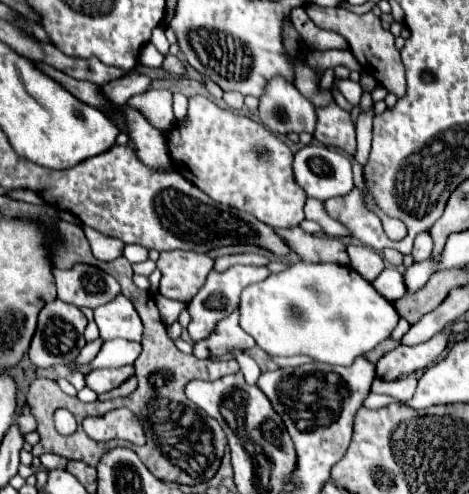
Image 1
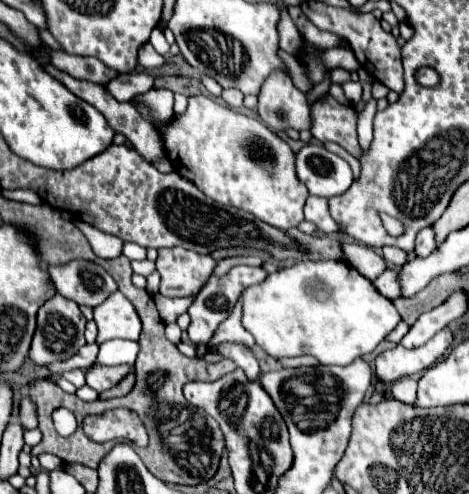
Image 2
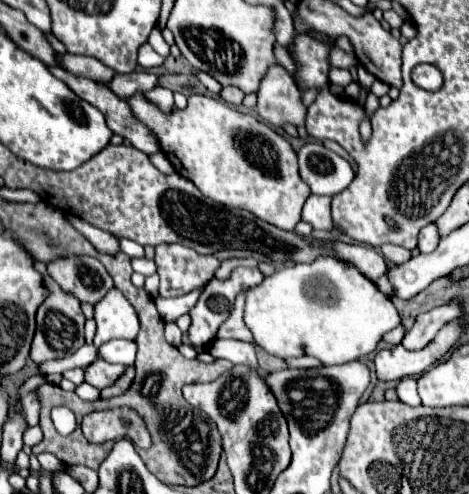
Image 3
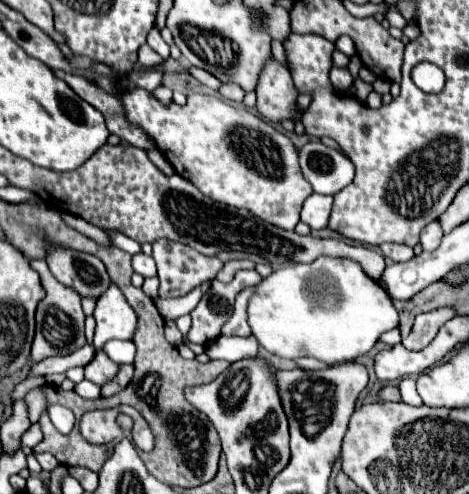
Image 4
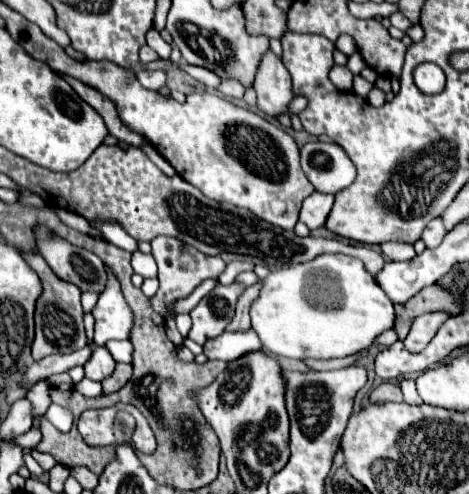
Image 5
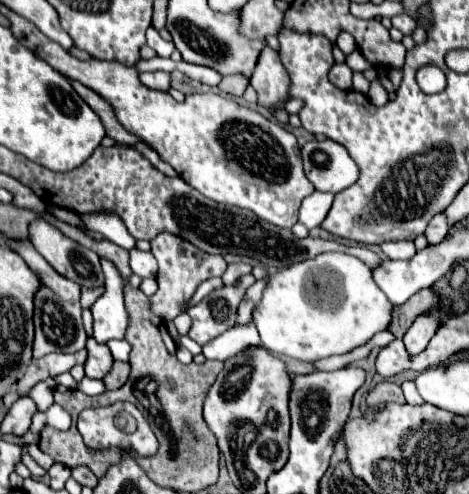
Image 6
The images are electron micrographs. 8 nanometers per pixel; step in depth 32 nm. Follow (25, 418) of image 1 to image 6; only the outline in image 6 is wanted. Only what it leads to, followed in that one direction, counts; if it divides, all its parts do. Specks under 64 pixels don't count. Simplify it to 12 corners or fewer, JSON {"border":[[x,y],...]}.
{"border":[[52,378],[38,382],[28,392],[38,412],[52,404],[56,382]]}

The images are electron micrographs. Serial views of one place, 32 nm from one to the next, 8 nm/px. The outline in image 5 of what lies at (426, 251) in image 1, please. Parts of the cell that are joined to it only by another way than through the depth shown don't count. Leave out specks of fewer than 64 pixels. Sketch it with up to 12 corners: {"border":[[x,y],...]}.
{"border":[[442,218],[432,220],[422,232],[424,246],[436,248],[446,230]]}

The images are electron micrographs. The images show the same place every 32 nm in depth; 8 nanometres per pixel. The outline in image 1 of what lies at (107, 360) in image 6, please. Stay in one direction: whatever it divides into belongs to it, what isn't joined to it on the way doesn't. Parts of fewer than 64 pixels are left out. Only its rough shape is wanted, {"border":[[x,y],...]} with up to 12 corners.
{"border":[[134,366],[94,370],[86,386],[96,394],[110,392],[134,374]]}

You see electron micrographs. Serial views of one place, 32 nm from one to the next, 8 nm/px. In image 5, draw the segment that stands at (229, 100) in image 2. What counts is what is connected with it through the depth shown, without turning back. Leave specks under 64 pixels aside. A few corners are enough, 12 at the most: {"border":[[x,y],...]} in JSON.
{"border":[[222,80],[218,90],[228,98],[240,100],[244,86],[236,80]]}

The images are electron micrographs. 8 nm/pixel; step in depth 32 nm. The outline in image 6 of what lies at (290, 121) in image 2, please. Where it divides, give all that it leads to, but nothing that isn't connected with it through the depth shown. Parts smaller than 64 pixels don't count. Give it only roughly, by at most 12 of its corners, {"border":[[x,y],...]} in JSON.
{"border":[[270,46],[250,84],[270,112],[288,102],[290,76]]}

